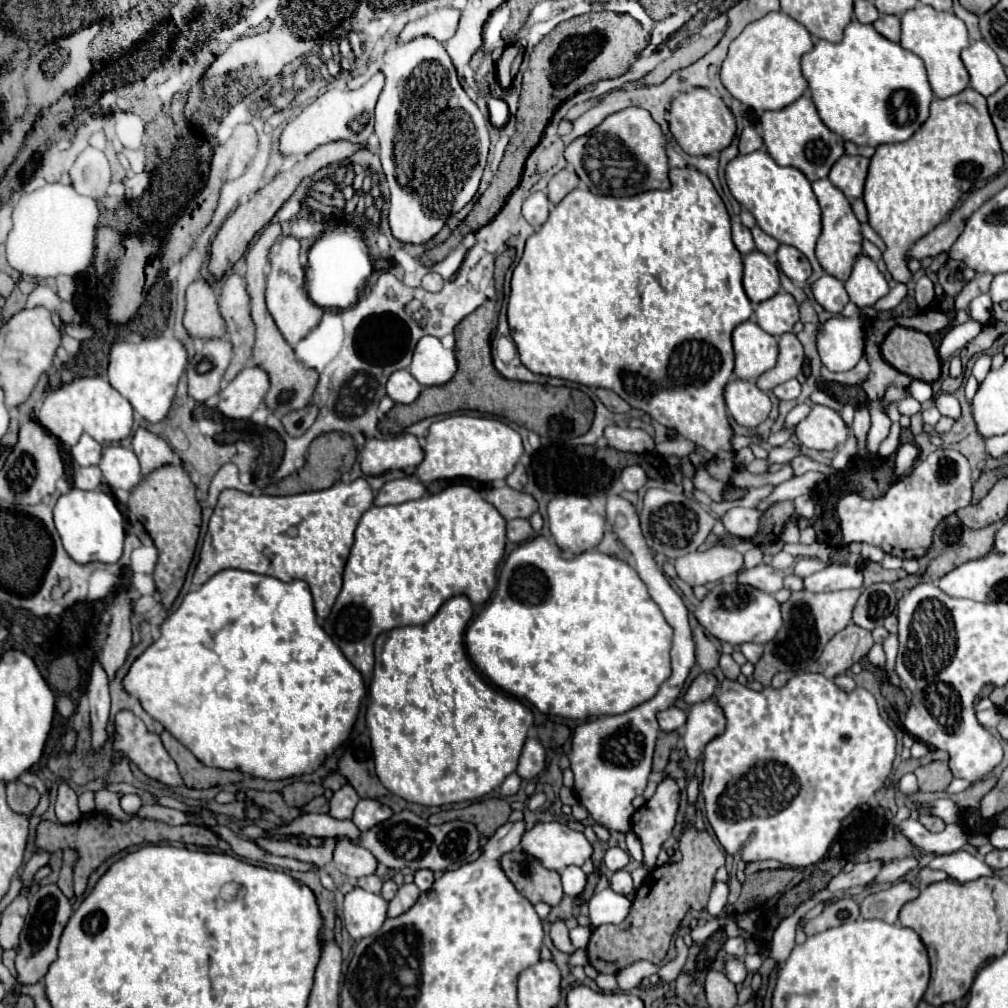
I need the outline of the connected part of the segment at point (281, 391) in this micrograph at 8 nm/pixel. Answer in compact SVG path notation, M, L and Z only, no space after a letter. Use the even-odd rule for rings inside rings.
M250 263L248 275L246 275L246 289L250 295L250 315L256 325L256 343L252 349L252 363L262 367L270 375L270 391L264 397L266 407L276 411L280 405L280 399L282 399L282 415L286 415L286 413L304 409L312 401L312 393L318 383L318 373L314 369L304 367L300 361L296 361L292 347L278 333L278 327L274 325L274 319L270 317L266 303L264 303L264 279L266 279L266 273L264 273L262 263L258 263L258 265Z

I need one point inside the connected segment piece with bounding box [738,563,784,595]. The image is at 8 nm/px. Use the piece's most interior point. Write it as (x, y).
(764, 577)

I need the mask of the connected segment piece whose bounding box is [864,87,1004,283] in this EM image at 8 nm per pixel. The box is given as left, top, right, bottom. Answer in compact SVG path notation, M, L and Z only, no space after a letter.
M972 87L948 99L934 99L930 105L928 121L908 141L894 145L880 145L876 149L874 157L870 159L870 169L864 187L864 203L868 209L868 223L886 245L882 257L894 281L898 283L912 281L912 273L906 265L906 253L910 245L914 245L918 239L922 239L926 233L930 233L936 225L940 225L948 217L948 213L960 201L962 189L972 189L974 181L976 185L986 181L986 177L998 173L1002 165L1004 165L1004 153L996 135L996 127L988 113L986 97L974 91Z

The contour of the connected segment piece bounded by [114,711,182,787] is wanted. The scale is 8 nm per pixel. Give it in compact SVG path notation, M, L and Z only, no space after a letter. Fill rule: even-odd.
M120 711L116 715L116 735L114 735L116 751L128 755L148 777L178 787L182 785L182 777L176 769L176 763L166 753L158 735L148 733L144 723L132 711Z

